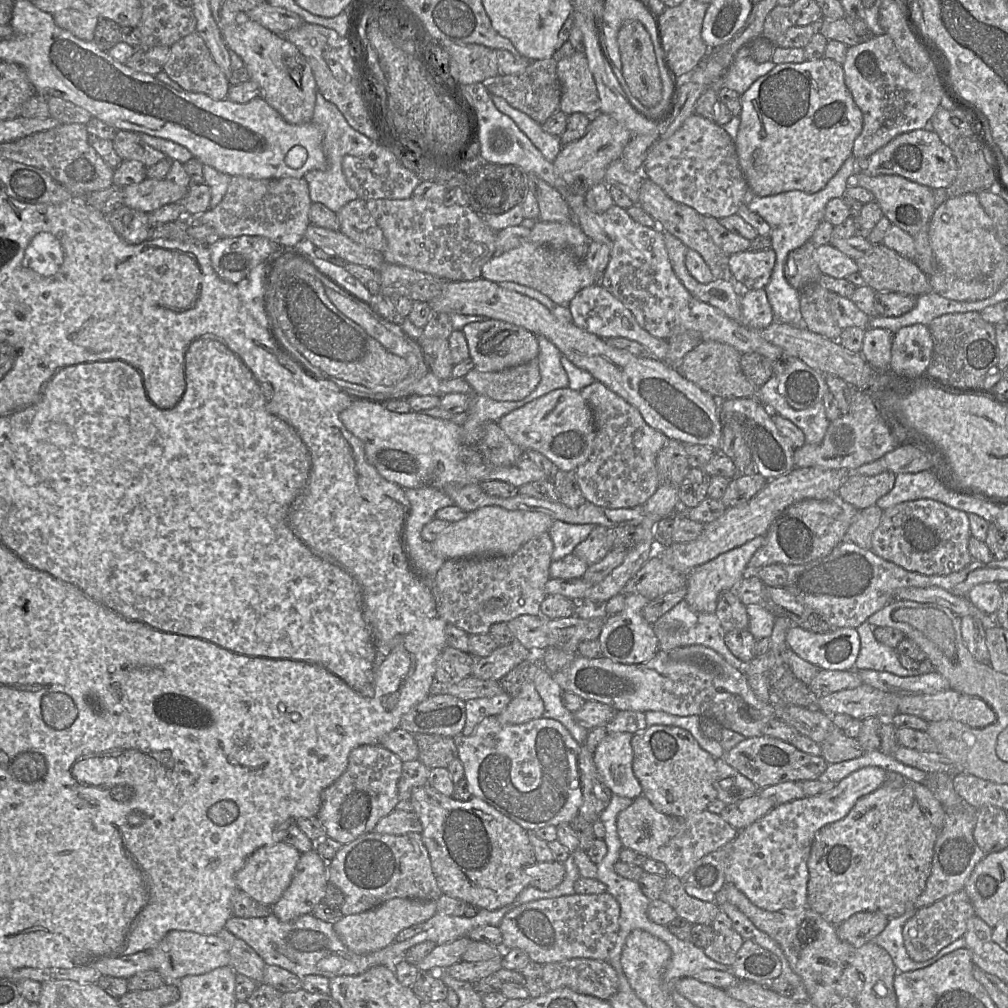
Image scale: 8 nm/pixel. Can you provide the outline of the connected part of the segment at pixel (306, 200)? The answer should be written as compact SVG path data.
M232 176L223 199L213 209L208 209L191 222L199 222L213 227L220 238L238 236L263 236L278 244L295 246L305 244L304 237L308 226L311 207L308 183L304 178L251 179L244 176Z

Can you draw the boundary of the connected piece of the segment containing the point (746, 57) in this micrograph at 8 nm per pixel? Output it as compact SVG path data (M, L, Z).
M748 46L740 50L733 63L719 81L720 88L728 88L743 95L761 76L775 67L772 60L757 63L749 54Z

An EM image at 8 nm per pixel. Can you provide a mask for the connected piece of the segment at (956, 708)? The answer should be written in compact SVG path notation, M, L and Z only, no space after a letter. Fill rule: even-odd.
M954 690L935 694L898 695L898 714L920 717L927 722L954 720L971 728L986 728L997 715L983 699Z

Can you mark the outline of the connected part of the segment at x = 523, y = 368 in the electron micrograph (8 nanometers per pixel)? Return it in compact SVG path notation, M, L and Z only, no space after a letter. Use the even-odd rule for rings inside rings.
M538 358L495 372L482 372L473 368L464 379L472 387L473 393L496 401L519 401L528 396L540 382Z

